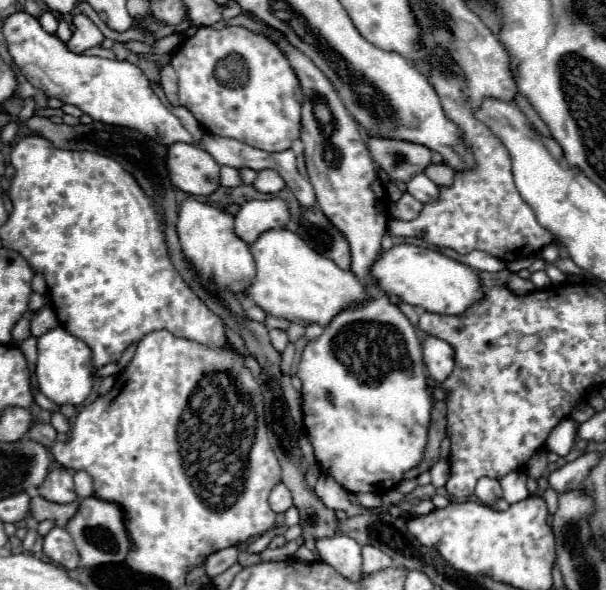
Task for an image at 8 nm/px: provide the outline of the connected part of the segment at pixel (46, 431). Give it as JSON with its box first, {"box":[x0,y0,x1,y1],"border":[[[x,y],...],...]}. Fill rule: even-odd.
{"box":[26,423,56,447],"border":[[[32,423],[32,427],[26,433],[30,439],[36,439],[38,443],[44,443],[44,447],[52,447],[52,443],[56,441],[56,429],[48,423]]]}

